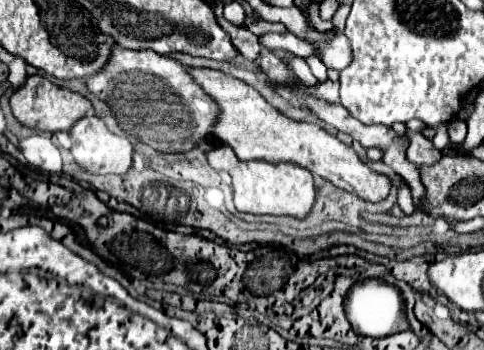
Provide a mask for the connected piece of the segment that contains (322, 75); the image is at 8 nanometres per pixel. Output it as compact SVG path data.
M307 57L307 65L311 67L313 75L315 75L319 81L327 81L327 69L325 69L325 65L323 65L317 57Z

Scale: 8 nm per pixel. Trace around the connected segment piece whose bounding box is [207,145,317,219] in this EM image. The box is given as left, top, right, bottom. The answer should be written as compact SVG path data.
M221 145L207 153L209 165L217 171L227 171L233 179L235 191L235 207L241 213L253 215L291 215L297 219L305 219L315 203L315 181L313 175L293 163L269 165L267 161L241 161L233 153L229 145Z

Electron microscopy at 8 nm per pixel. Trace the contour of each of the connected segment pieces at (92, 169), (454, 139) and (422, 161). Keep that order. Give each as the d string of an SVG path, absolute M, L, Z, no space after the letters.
M87 115L81 121L77 121L77 125L73 125L73 129L69 131L71 139L73 139L73 147L71 153L75 157L75 161L87 169L89 173L95 175L125 175L133 163L133 145L129 143L129 139L125 137L117 137L113 135L103 119L95 117L95 115Z
M455 117L453 121L447 123L447 133L449 133L449 139L451 143L463 143L465 141L465 135L467 135L467 125L463 119Z
M407 133L411 139L411 145L407 149L407 159L415 165L433 165L437 161L441 161L441 151L435 149L435 145L425 139L421 133Z

